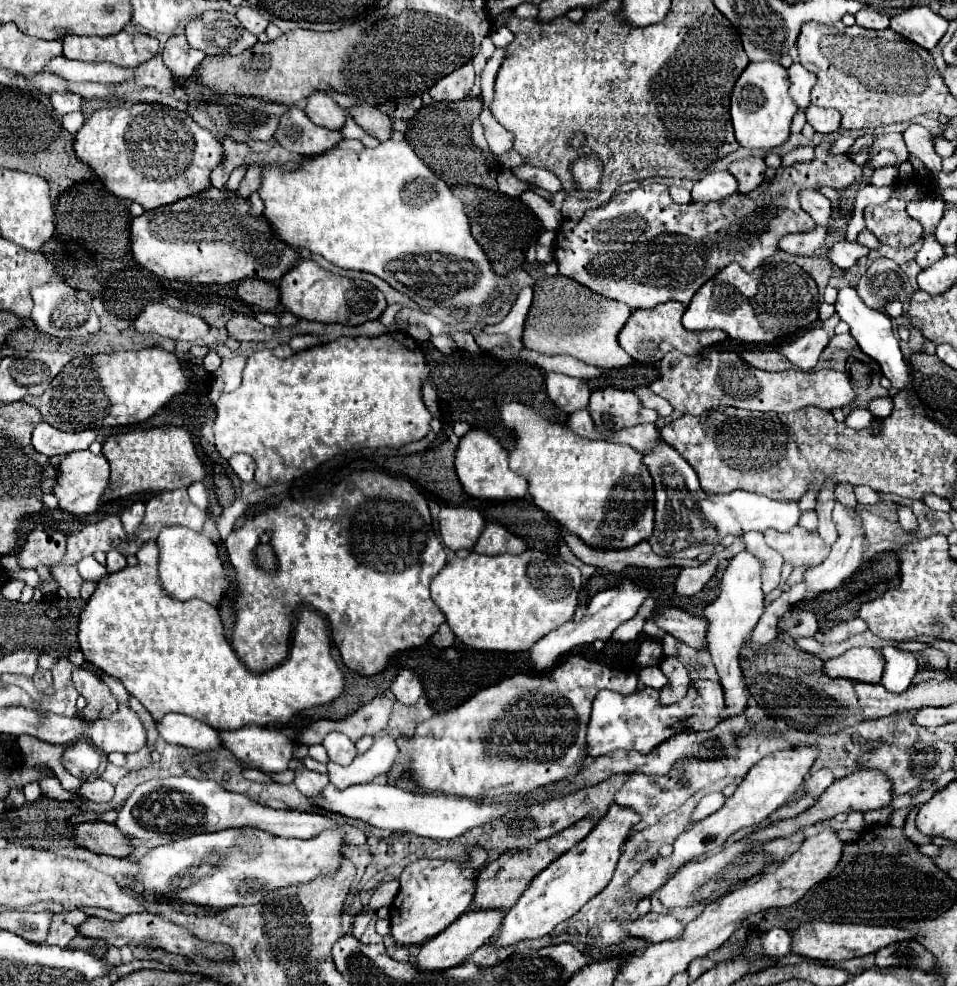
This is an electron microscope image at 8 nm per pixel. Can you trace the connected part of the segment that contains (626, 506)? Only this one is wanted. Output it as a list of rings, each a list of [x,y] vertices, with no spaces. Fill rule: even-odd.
[[[522,403],[502,407],[502,421],[516,433],[510,469],[526,477],[534,503],[568,531],[580,535],[584,543],[626,549],[654,531],[654,485],[642,463],[642,453],[630,445],[584,439],[566,425],[546,421]]]

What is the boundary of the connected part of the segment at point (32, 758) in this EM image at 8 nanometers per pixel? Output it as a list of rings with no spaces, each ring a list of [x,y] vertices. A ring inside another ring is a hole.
[[[20,735],[18,737],[20,749],[24,753],[24,761],[28,765],[40,765],[50,769],[62,783],[64,789],[76,789],[82,781],[72,777],[64,767],[62,767],[62,745],[48,745],[36,737],[30,735]]]

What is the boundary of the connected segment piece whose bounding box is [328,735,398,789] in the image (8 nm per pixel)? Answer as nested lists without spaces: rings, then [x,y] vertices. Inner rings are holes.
[[[382,735],[374,741],[370,751],[366,751],[364,755],[356,755],[348,767],[340,767],[328,761],[328,779],[338,789],[346,789],[354,783],[372,783],[392,769],[396,755],[396,741],[390,735]]]

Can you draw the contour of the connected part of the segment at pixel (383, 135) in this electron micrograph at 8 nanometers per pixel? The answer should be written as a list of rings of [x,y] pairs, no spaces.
[[[360,103],[358,107],[354,107],[350,111],[350,115],[356,119],[356,123],[370,133],[372,137],[376,137],[378,141],[386,141],[392,135],[392,119],[388,115],[384,115],[382,111],[374,109],[372,105]]]

